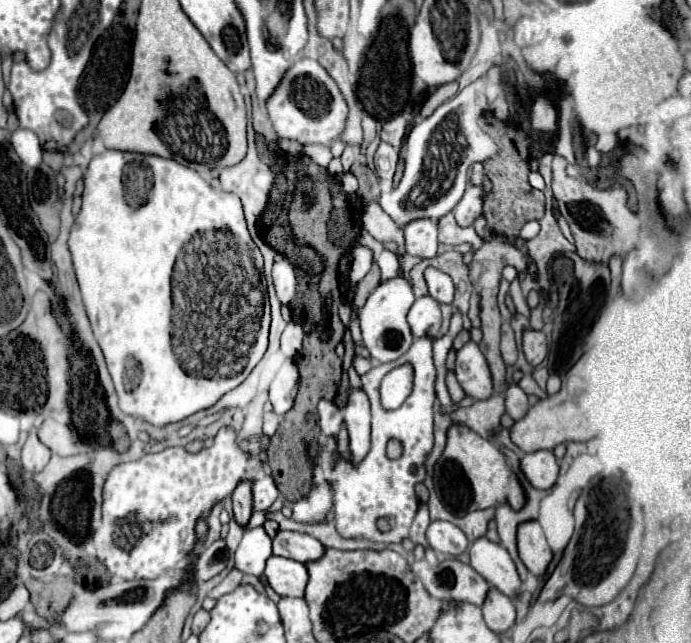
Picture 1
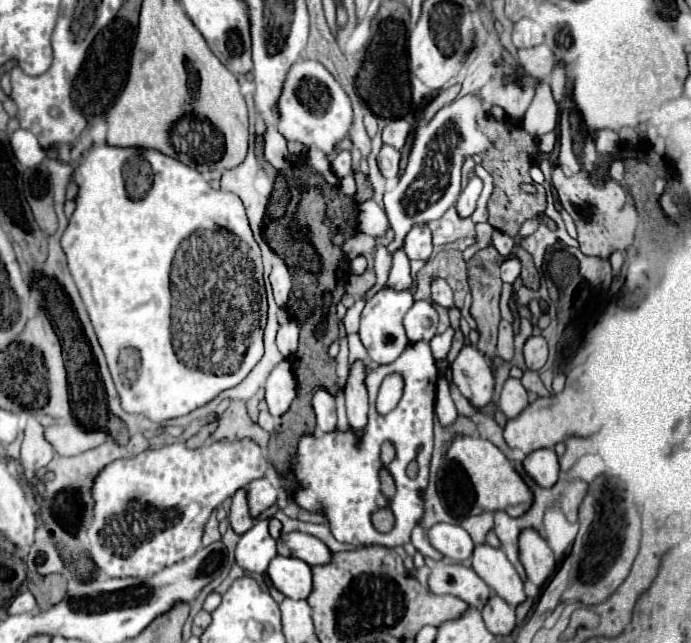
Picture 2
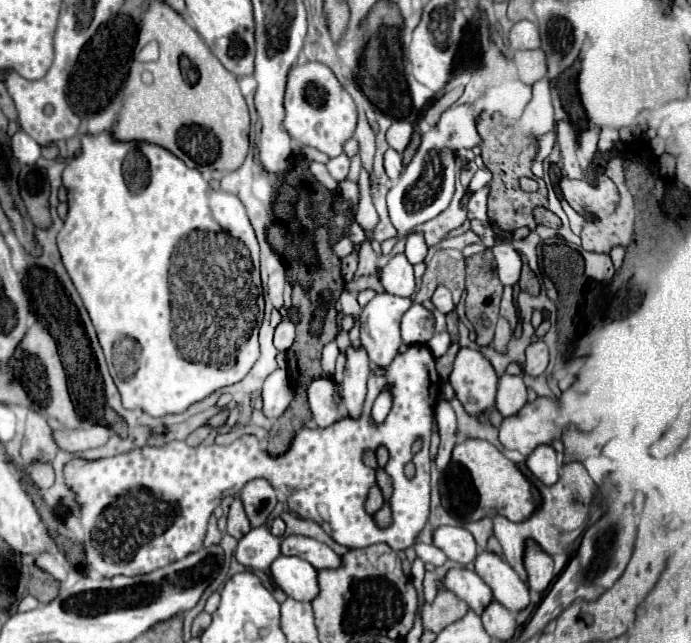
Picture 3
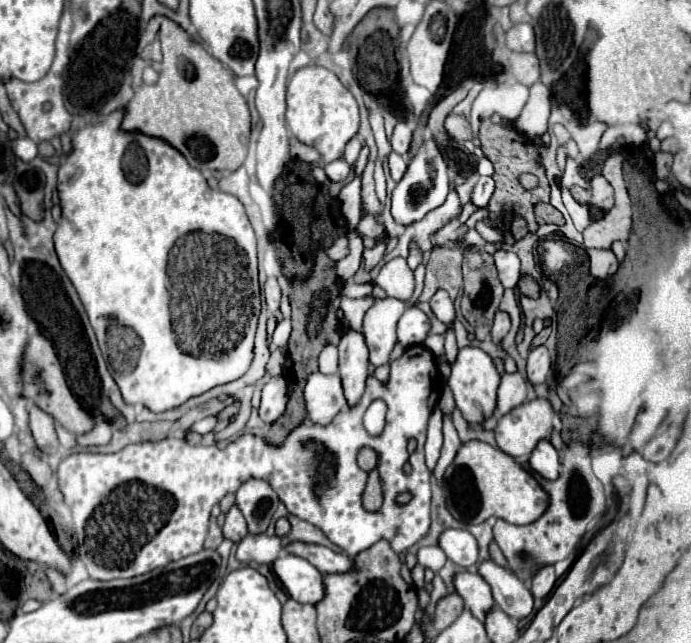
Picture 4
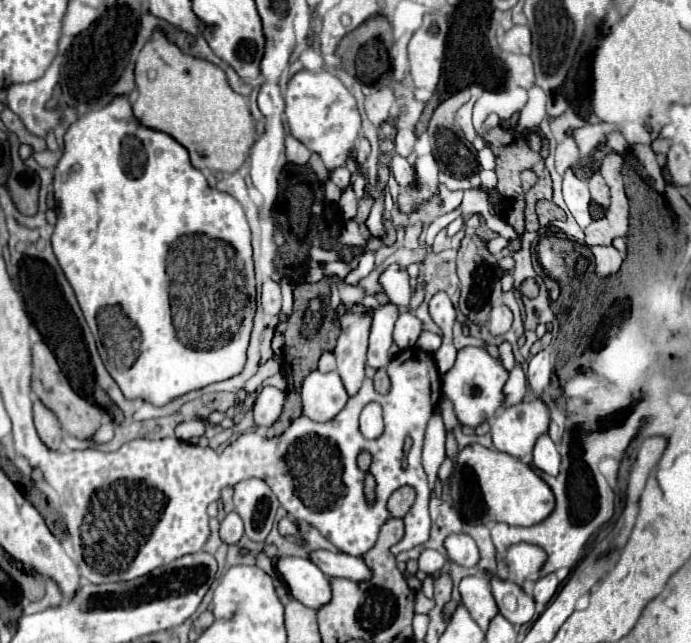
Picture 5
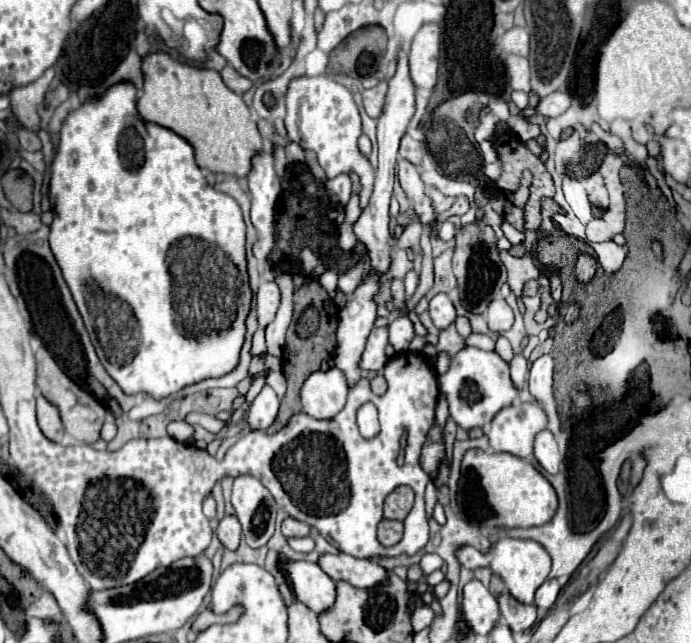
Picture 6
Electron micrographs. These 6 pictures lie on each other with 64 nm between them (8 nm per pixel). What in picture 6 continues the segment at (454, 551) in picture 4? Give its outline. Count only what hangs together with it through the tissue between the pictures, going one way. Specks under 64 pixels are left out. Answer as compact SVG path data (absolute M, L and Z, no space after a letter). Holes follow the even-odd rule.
M500 538L490 550L480 552L472 546L464 546L458 550L458 560L464 568L476 570L476 568L488 568L494 572L494 576L500 576L506 592L520 604L534 604L536 590L548 580L552 560L548 552L534 540L522 540L522 538Z

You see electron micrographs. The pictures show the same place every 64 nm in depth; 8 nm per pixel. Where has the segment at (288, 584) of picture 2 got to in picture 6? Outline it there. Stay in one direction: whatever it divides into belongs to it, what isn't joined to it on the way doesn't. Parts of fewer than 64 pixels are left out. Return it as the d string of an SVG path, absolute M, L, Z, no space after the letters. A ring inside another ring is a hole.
M288 562L288 578L296 598L316 614L328 612L336 602L336 582L312 562Z

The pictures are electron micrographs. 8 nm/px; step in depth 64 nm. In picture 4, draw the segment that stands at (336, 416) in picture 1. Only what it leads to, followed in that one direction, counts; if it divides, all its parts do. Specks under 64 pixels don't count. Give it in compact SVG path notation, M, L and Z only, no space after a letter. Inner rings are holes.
M312 372L306 380L304 400L306 400L306 418L326 426L346 406L340 376Z

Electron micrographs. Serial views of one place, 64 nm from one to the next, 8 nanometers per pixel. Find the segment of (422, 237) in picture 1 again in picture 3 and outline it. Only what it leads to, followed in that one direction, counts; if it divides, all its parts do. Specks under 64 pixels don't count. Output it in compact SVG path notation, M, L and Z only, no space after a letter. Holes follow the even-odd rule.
M418 232L410 234L408 240L406 240L406 252L404 252L406 258L408 258L408 262L410 262L410 264L422 262L422 260L426 258L426 252L428 252L428 246L424 244L422 234L418 234Z

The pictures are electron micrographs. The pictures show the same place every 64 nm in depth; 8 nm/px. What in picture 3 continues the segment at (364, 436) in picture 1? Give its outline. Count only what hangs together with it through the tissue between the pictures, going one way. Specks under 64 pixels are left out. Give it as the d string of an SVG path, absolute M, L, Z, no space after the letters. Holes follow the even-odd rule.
M348 346L346 354L346 368L342 380L342 396L352 418L360 416L364 396L366 396L366 380L370 376L370 362L364 346Z

